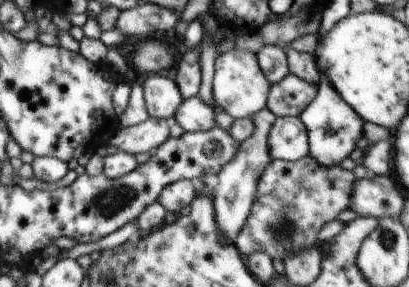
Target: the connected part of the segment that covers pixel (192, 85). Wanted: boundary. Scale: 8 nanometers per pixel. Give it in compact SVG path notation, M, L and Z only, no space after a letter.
M199 46L195 49L188 49L182 56L182 60L176 64L176 78L174 83L177 85L181 96L184 99L196 97L199 94L201 84L201 69L199 66Z

